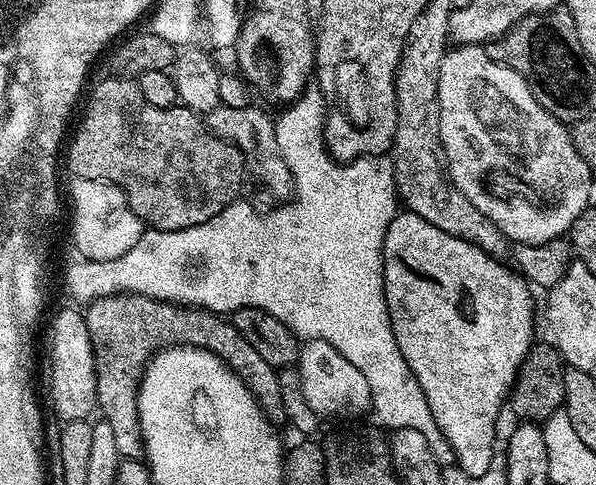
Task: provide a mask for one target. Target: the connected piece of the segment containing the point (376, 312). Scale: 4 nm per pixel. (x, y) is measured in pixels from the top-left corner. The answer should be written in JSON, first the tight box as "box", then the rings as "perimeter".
{"box":[63,87,454,466],"perimeter":[[[307,87],[303,92],[286,106],[287,109],[280,117],[274,118],[275,134],[277,135],[277,147],[281,147],[281,155],[285,155],[285,163],[291,168],[291,173],[295,177],[295,195],[290,203],[280,204],[279,209],[272,213],[255,213],[255,209],[246,199],[240,199],[225,207],[213,219],[201,223],[197,227],[188,229],[178,229],[177,231],[165,231],[164,229],[144,228],[141,239],[125,251],[117,259],[108,261],[89,261],[78,259],[63,273],[63,281],[67,284],[67,293],[75,301],[90,303],[99,297],[114,297],[119,295],[138,295],[141,297],[152,297],[154,301],[170,301],[196,309],[210,309],[211,312],[220,315],[230,315],[236,313],[238,309],[260,309],[285,323],[295,332],[295,336],[306,340],[325,340],[331,343],[344,356],[357,367],[361,374],[365,375],[369,383],[371,392],[371,409],[379,416],[378,424],[388,430],[412,429],[421,431],[425,439],[429,439],[429,447],[433,447],[433,455],[438,459],[440,466],[450,465],[454,462],[453,447],[441,435],[441,427],[437,427],[437,419],[433,419],[433,411],[429,411],[429,403],[425,399],[425,391],[421,391],[421,383],[413,375],[409,363],[405,363],[405,355],[401,355],[401,347],[397,347],[397,339],[393,335],[393,327],[389,319],[389,311],[385,303],[385,291],[383,290],[383,240],[391,220],[397,215],[397,190],[395,187],[395,166],[390,156],[368,155],[358,157],[356,161],[340,163],[335,160],[327,151],[327,144],[323,142],[323,118],[325,116],[325,102],[322,93],[318,88]]]}

